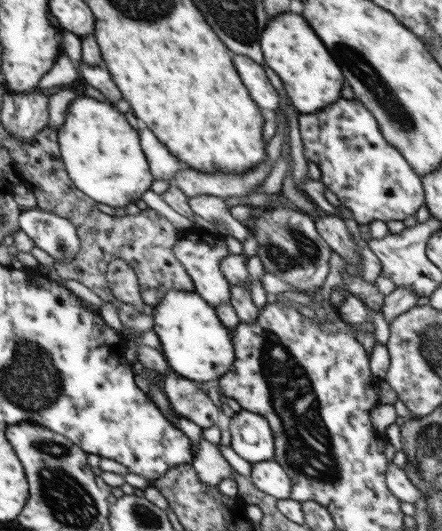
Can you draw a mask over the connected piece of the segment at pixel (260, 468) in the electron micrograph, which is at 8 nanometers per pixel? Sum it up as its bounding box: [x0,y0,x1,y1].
[251,461,291,500]

